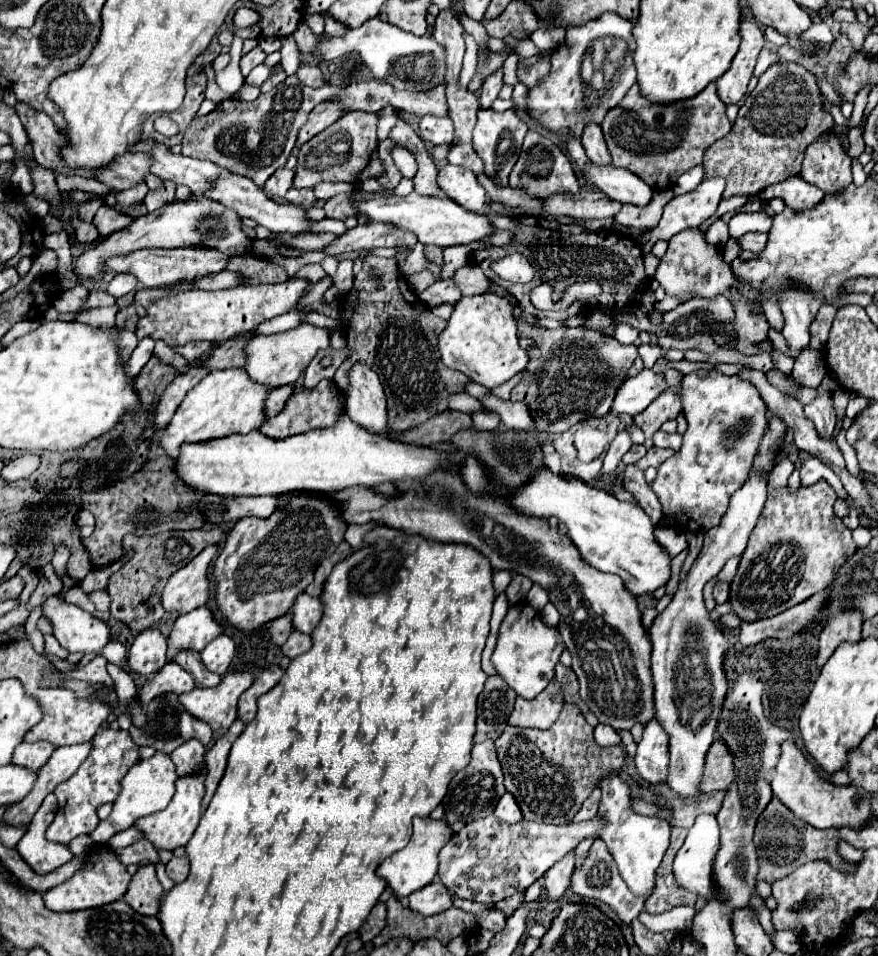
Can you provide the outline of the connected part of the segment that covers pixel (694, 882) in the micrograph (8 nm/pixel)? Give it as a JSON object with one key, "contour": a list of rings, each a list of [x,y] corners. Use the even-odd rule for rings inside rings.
{"contour":[[[703,813],[695,819],[693,827],[689,829],[689,835],[683,843],[683,847],[677,851],[675,855],[675,861],[673,861],[673,875],[675,875],[675,881],[677,885],[681,885],[685,891],[691,891],[699,897],[703,897],[705,901],[713,899],[713,895],[719,891],[713,881],[715,881],[715,875],[713,875],[713,865],[715,865],[715,857],[717,857],[717,851],[719,851],[719,825],[717,825],[717,819],[715,815],[709,815],[709,813]]]}

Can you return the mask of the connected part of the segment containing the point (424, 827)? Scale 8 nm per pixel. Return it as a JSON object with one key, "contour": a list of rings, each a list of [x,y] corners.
{"contour":[[[413,817],[413,835],[411,841],[405,849],[393,853],[391,857],[387,857],[381,865],[379,865],[379,875],[387,881],[389,887],[393,887],[397,897],[407,897],[409,893],[425,887],[427,883],[431,883],[437,875],[439,869],[439,851],[451,841],[453,831],[451,827],[439,819],[431,819],[431,817]]]}

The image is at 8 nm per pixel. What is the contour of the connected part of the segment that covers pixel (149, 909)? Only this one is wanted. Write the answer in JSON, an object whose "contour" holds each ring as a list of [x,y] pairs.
{"contour":[[[147,863],[141,865],[137,873],[131,877],[131,883],[123,899],[141,915],[157,915],[161,895],[163,895],[163,887],[157,881],[155,865]]]}

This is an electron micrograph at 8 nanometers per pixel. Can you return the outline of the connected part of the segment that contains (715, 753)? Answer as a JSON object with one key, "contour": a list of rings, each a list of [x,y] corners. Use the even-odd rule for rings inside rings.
{"contour":[[[715,741],[705,759],[705,777],[701,783],[703,793],[727,789],[737,779],[733,753],[723,741]]]}

